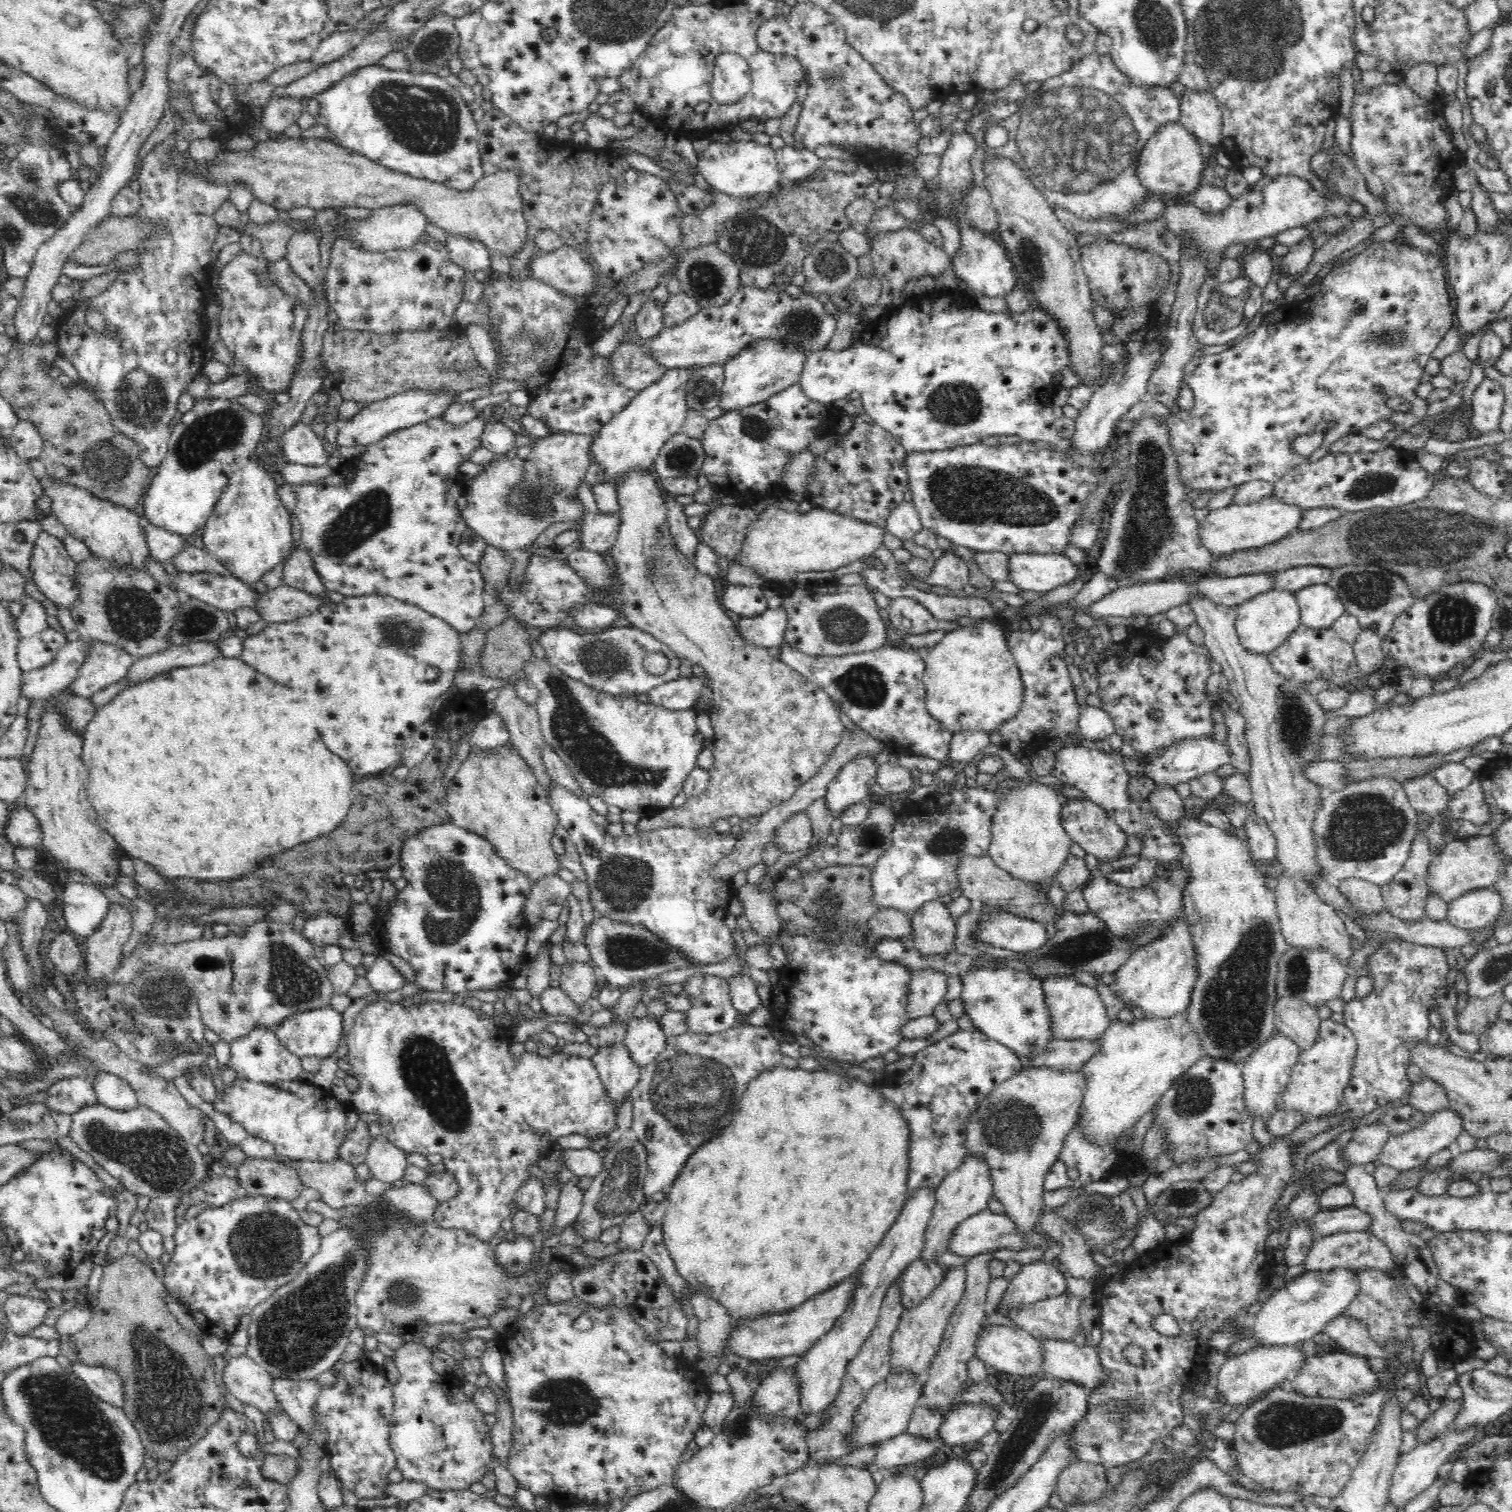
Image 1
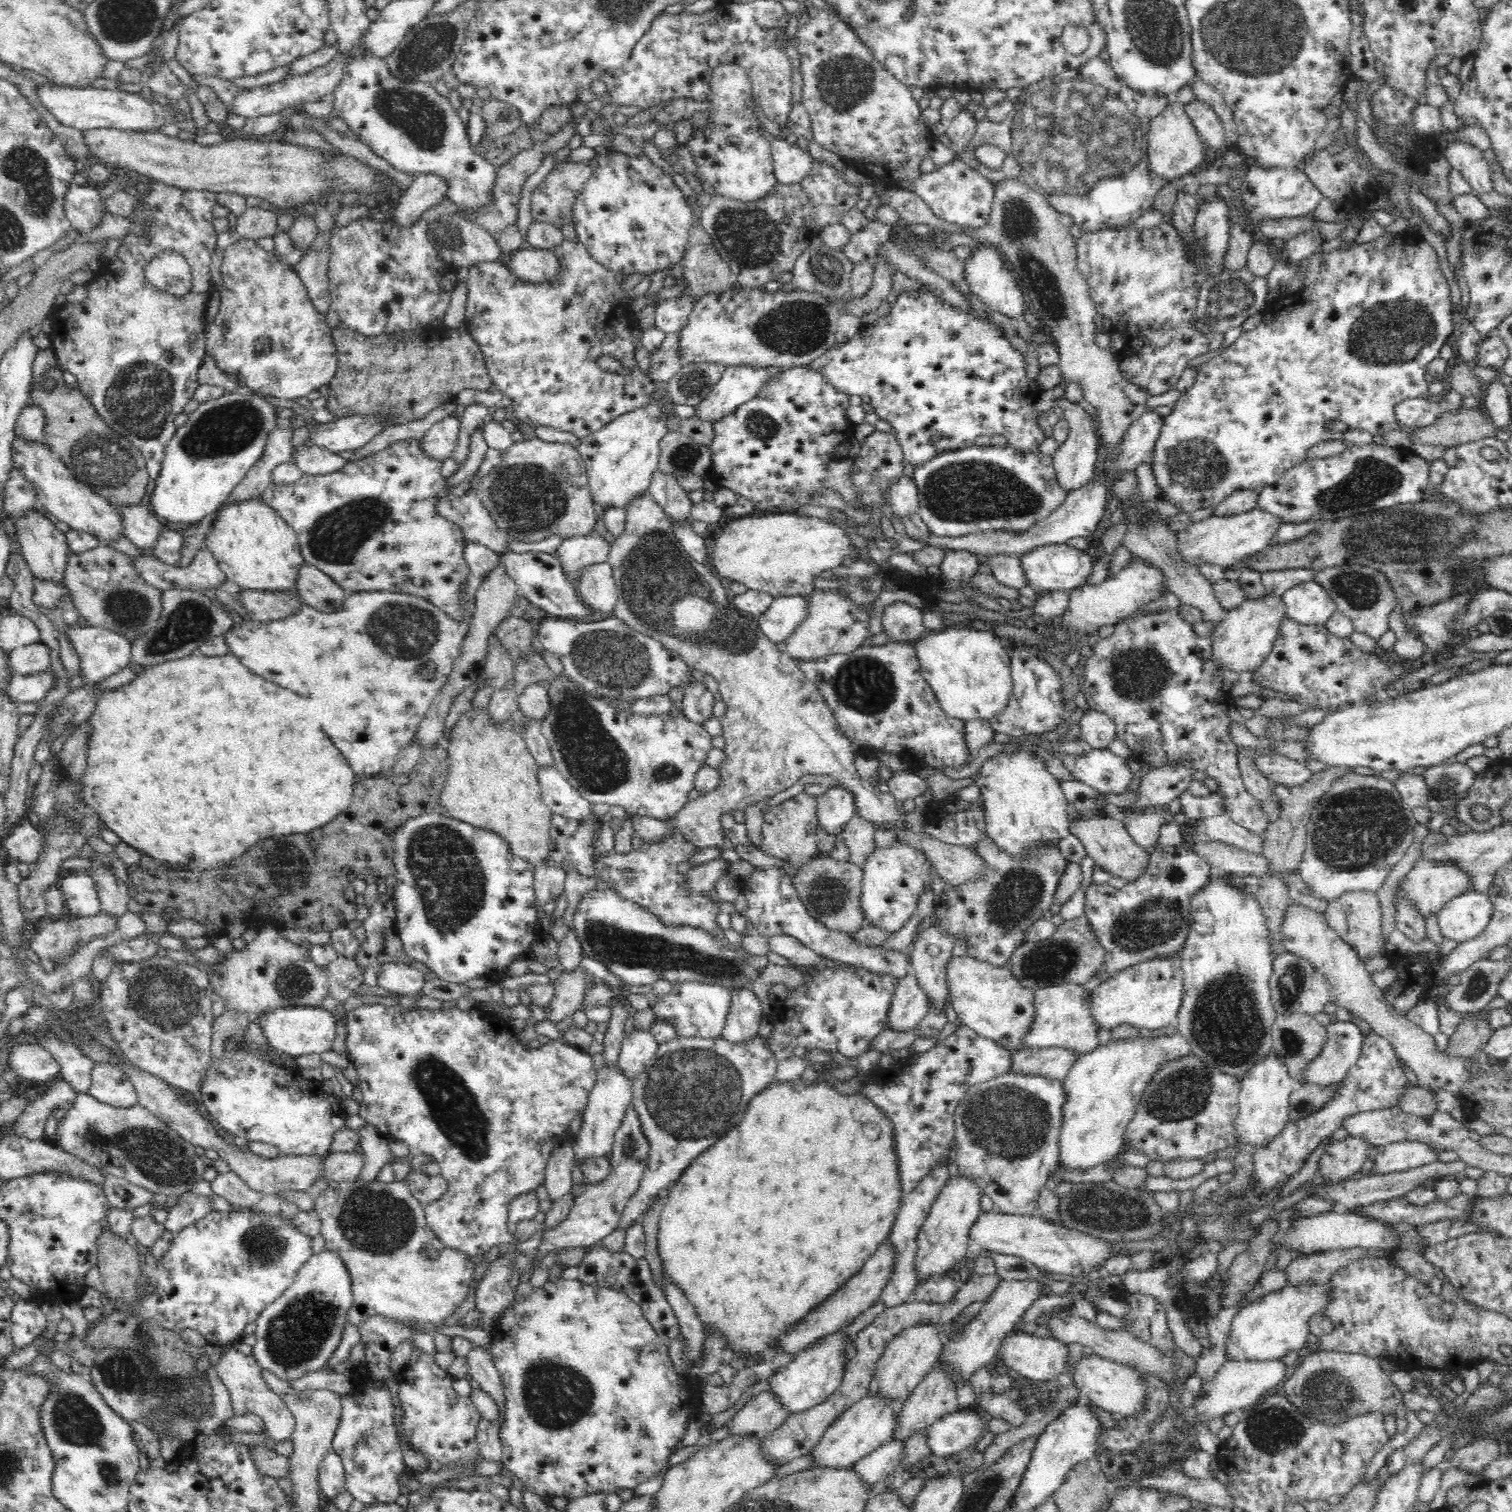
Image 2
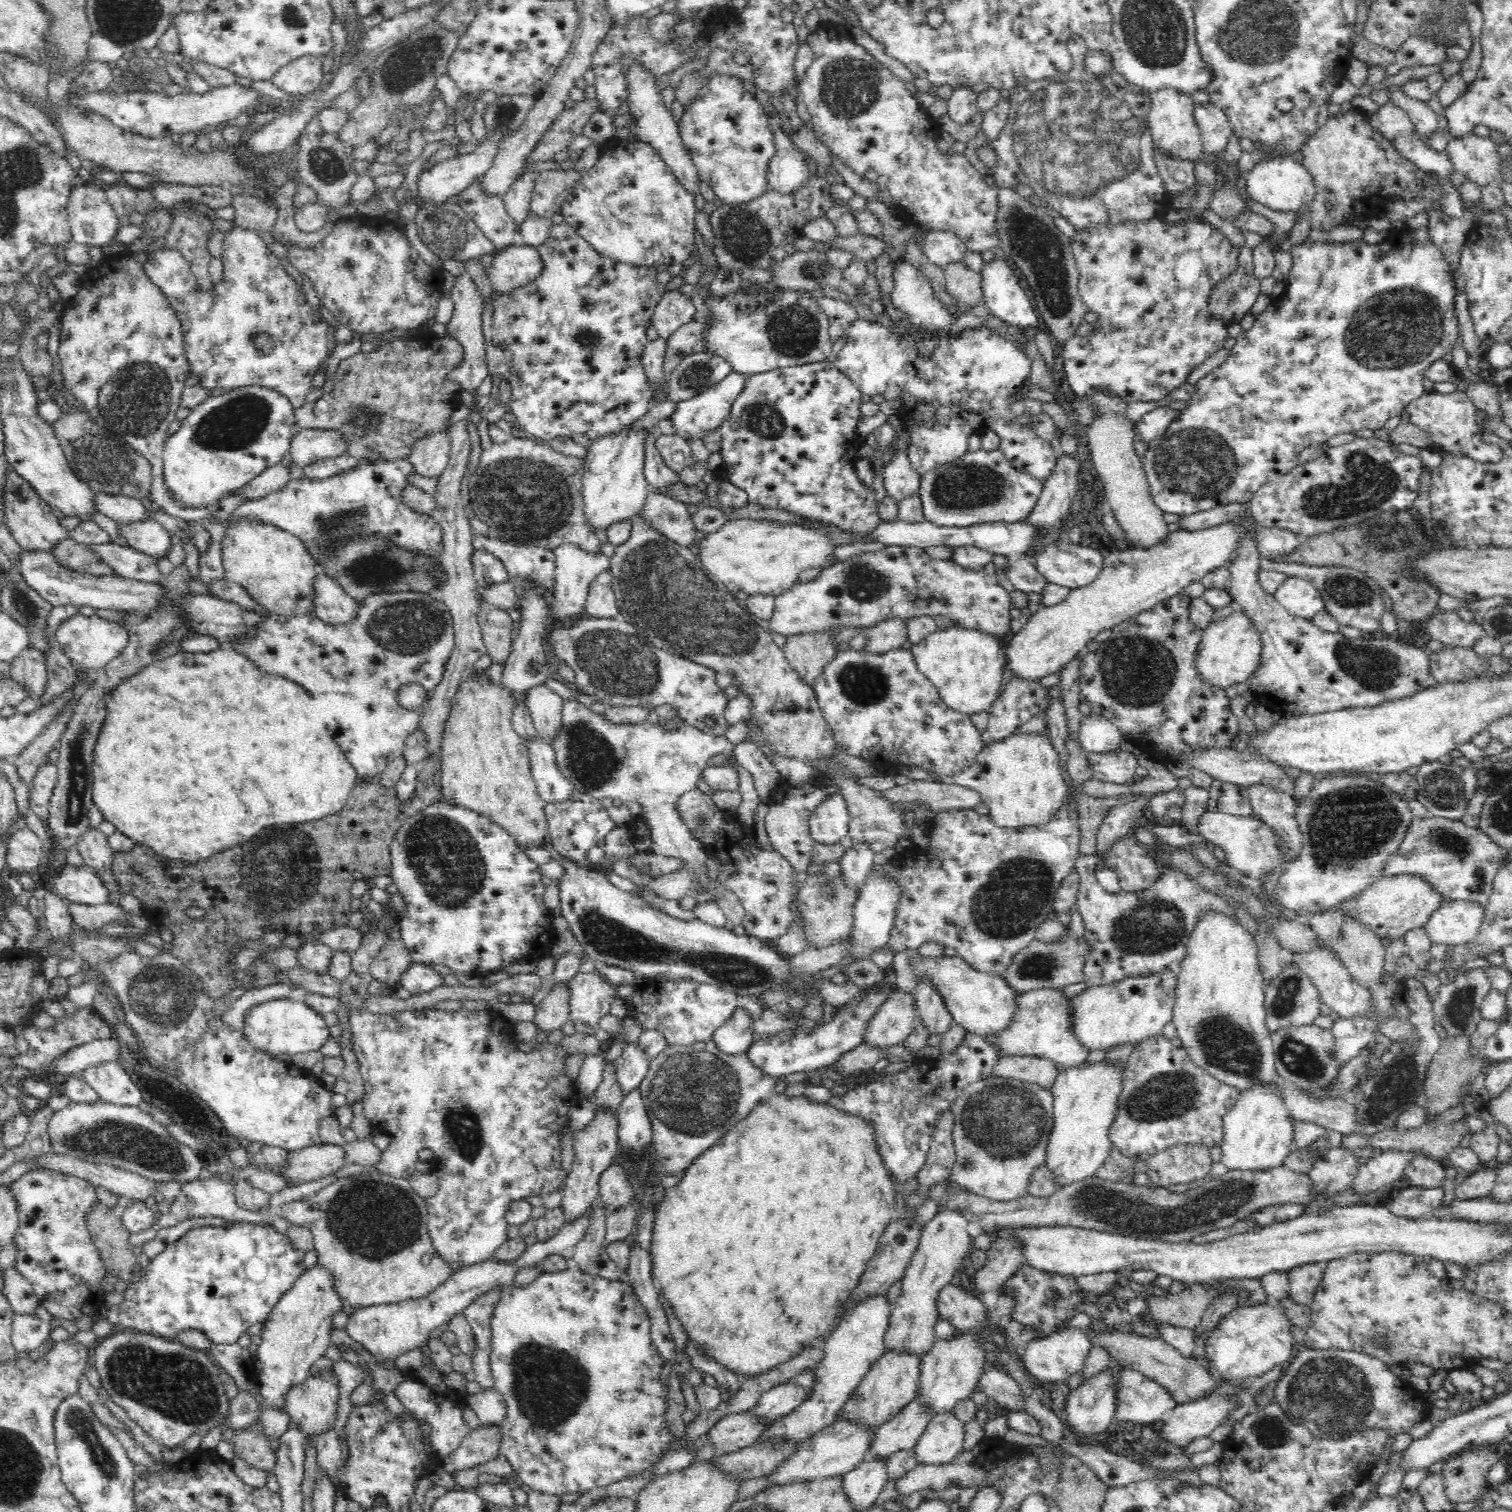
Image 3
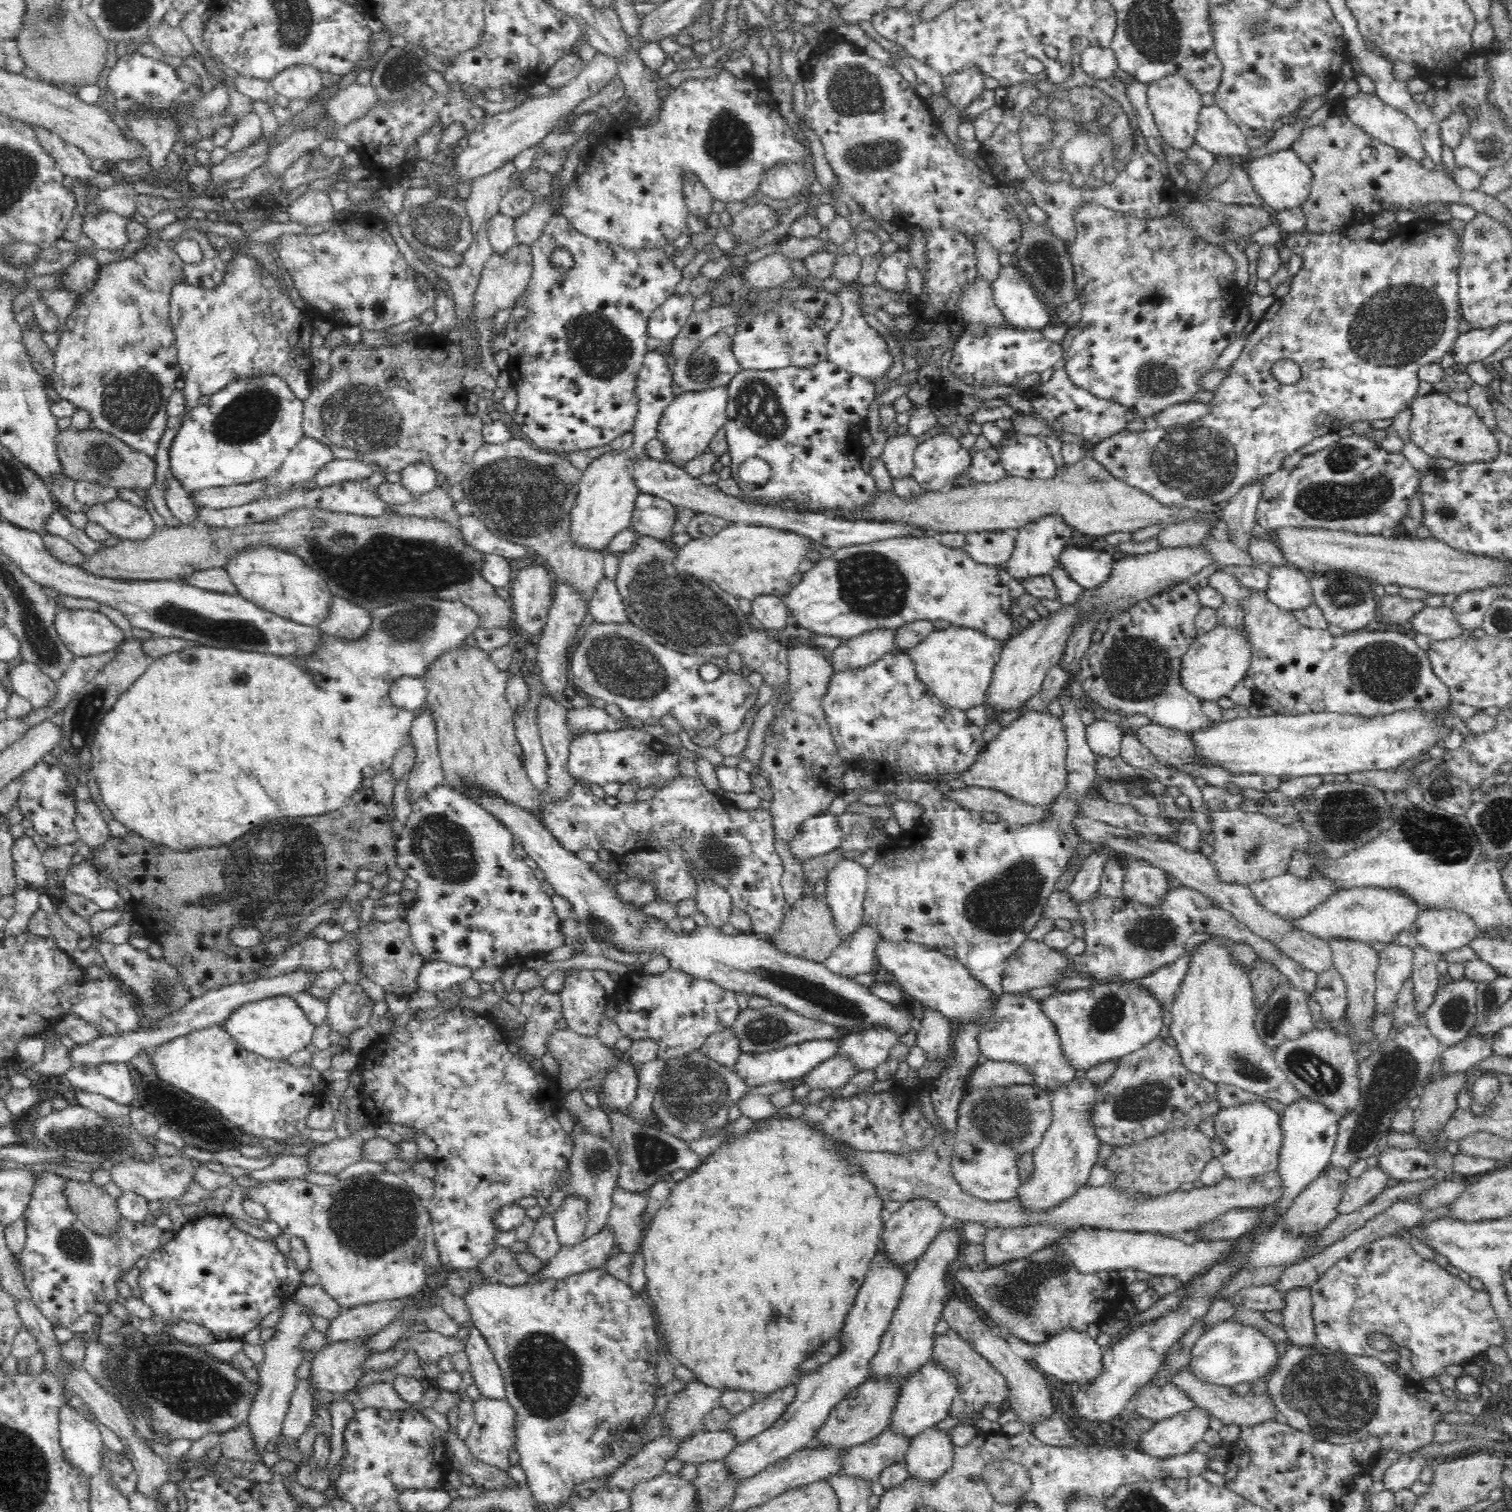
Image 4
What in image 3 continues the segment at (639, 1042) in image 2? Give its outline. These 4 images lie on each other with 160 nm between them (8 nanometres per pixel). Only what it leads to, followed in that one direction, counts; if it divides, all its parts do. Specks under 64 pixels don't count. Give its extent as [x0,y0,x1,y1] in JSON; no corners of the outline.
[615,1044,649,1095]

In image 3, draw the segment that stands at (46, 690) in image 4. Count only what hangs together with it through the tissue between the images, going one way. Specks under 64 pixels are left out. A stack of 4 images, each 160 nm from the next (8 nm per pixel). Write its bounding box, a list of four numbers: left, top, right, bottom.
[10,647,48,701]

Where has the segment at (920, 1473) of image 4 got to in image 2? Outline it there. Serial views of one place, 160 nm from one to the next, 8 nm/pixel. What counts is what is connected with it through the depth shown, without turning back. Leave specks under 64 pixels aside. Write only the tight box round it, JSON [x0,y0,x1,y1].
[926,1410,987,1458]

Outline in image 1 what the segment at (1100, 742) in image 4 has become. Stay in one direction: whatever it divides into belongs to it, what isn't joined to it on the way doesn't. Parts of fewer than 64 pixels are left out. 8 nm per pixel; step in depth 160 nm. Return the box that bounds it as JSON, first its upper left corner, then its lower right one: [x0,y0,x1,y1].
[1077,704,1115,741]

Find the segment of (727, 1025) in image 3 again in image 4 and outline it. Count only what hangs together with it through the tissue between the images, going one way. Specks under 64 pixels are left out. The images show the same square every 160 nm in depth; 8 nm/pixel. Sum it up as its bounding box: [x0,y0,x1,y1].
[699,1028,742,1068]

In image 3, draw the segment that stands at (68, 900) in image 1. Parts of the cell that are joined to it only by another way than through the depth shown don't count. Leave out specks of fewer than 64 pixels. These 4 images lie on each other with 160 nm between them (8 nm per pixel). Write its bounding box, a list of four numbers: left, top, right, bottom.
[55,866,110,904]

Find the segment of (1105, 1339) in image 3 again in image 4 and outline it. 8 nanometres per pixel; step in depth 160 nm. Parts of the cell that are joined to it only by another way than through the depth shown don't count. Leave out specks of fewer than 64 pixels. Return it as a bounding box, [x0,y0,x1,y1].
[1172,1366,1281,1427]

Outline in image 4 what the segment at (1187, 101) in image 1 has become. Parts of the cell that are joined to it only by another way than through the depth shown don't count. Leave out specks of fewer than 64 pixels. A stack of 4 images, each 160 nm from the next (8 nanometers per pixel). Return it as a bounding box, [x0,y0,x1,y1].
[1195,105,1251,160]

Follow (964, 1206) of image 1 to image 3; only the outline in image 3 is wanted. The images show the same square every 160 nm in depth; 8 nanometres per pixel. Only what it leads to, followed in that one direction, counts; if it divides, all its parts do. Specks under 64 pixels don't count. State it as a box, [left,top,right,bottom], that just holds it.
[885,1209,972,1358]

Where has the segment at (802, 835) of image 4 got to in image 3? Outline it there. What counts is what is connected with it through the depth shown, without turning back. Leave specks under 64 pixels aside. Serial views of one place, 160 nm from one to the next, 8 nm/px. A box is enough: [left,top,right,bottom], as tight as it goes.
[809,793,849,846]

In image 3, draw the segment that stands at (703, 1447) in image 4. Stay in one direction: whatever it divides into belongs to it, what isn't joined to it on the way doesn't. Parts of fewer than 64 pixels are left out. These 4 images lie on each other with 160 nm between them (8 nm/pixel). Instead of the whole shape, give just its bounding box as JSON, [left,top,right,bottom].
[708,1411,767,1454]

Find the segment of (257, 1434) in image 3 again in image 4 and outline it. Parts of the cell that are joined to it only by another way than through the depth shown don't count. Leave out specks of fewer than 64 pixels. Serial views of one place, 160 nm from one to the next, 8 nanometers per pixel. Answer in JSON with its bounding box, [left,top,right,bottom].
[219,1423,262,1462]

